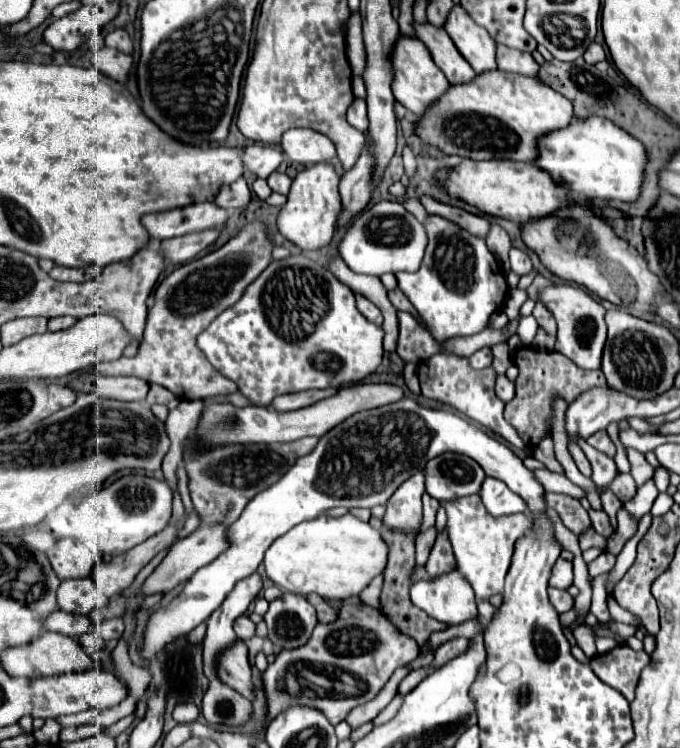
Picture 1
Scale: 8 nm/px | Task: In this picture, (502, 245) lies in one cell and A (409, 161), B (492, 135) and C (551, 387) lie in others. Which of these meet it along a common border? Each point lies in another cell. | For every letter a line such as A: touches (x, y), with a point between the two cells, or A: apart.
A: apart
B: apart
C: apart

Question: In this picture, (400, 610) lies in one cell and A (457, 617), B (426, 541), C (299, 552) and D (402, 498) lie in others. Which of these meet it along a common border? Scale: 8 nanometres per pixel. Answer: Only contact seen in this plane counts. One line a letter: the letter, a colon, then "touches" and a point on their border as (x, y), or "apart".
A: touches (423, 610)
B: touches (414, 549)
C: touches (387, 549)
D: touches (398, 529)

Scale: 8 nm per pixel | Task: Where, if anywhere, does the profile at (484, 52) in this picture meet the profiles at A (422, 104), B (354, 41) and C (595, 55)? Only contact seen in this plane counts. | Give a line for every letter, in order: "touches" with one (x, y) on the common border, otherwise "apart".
A: apart
B: apart
C: apart

